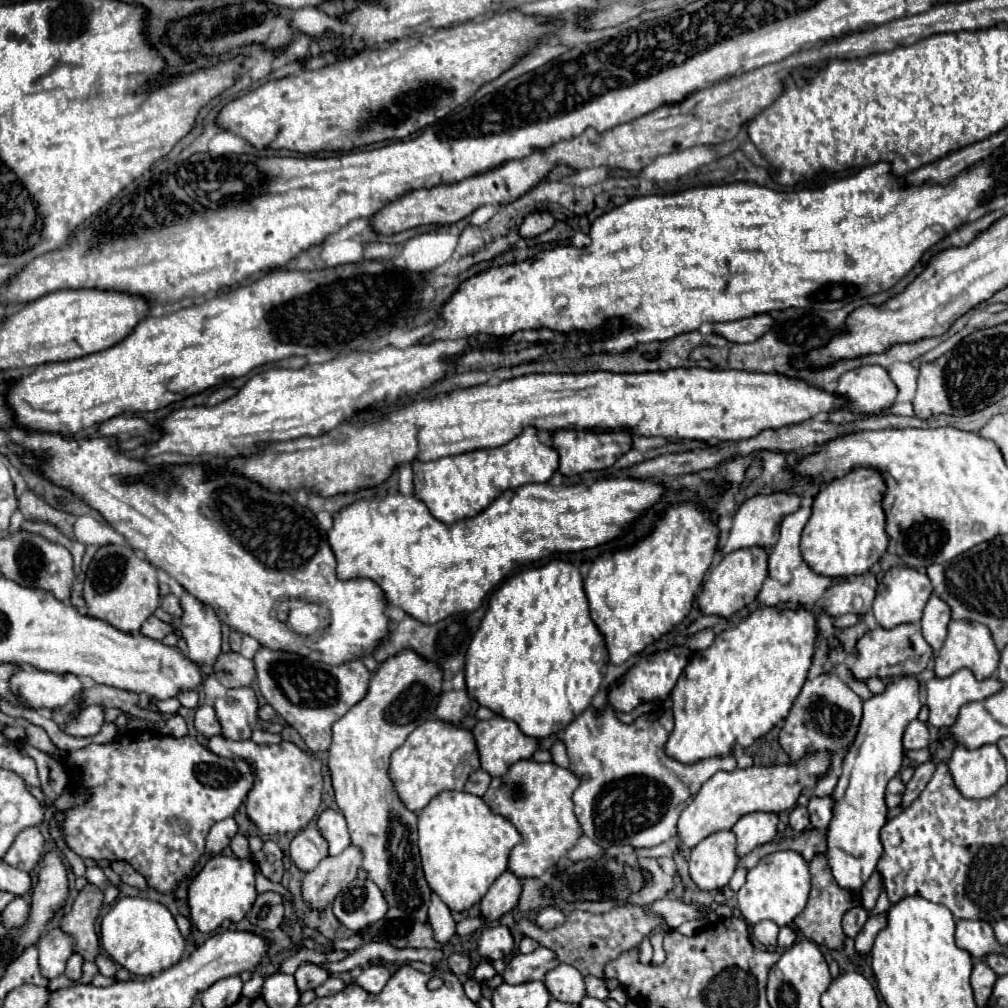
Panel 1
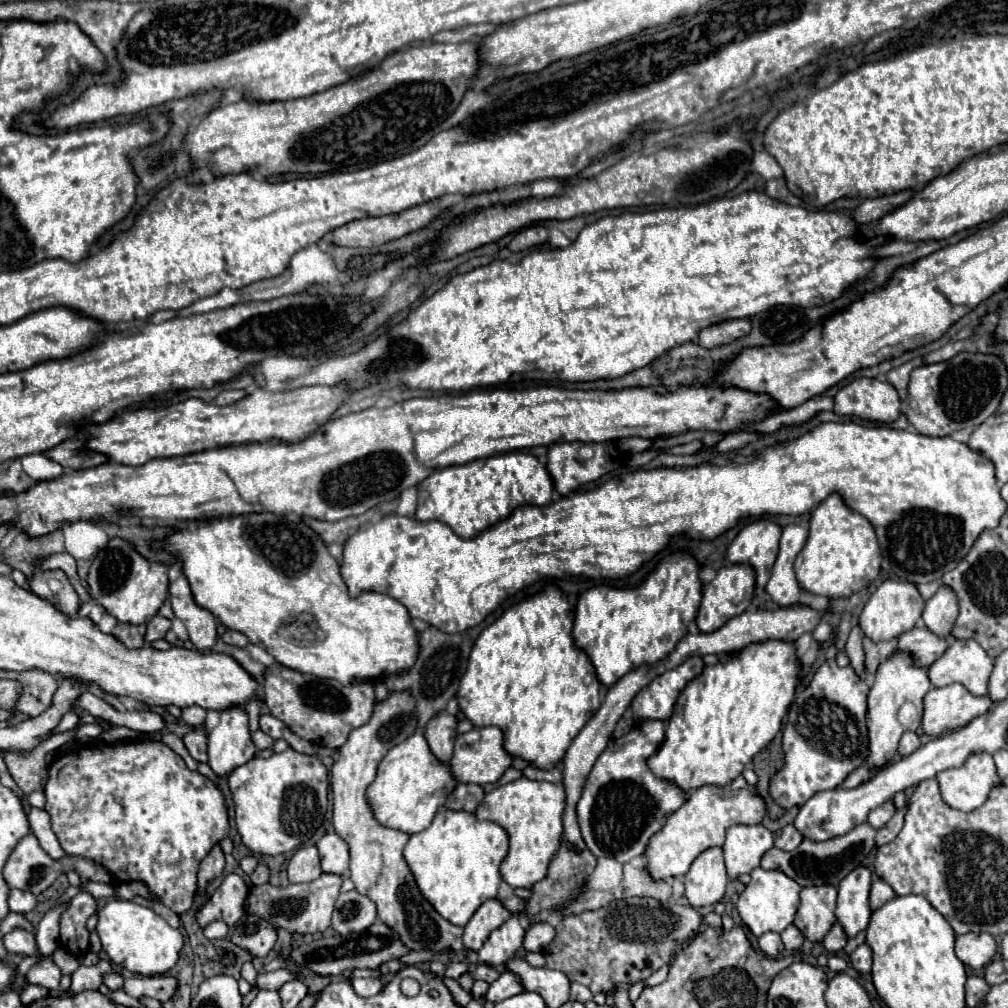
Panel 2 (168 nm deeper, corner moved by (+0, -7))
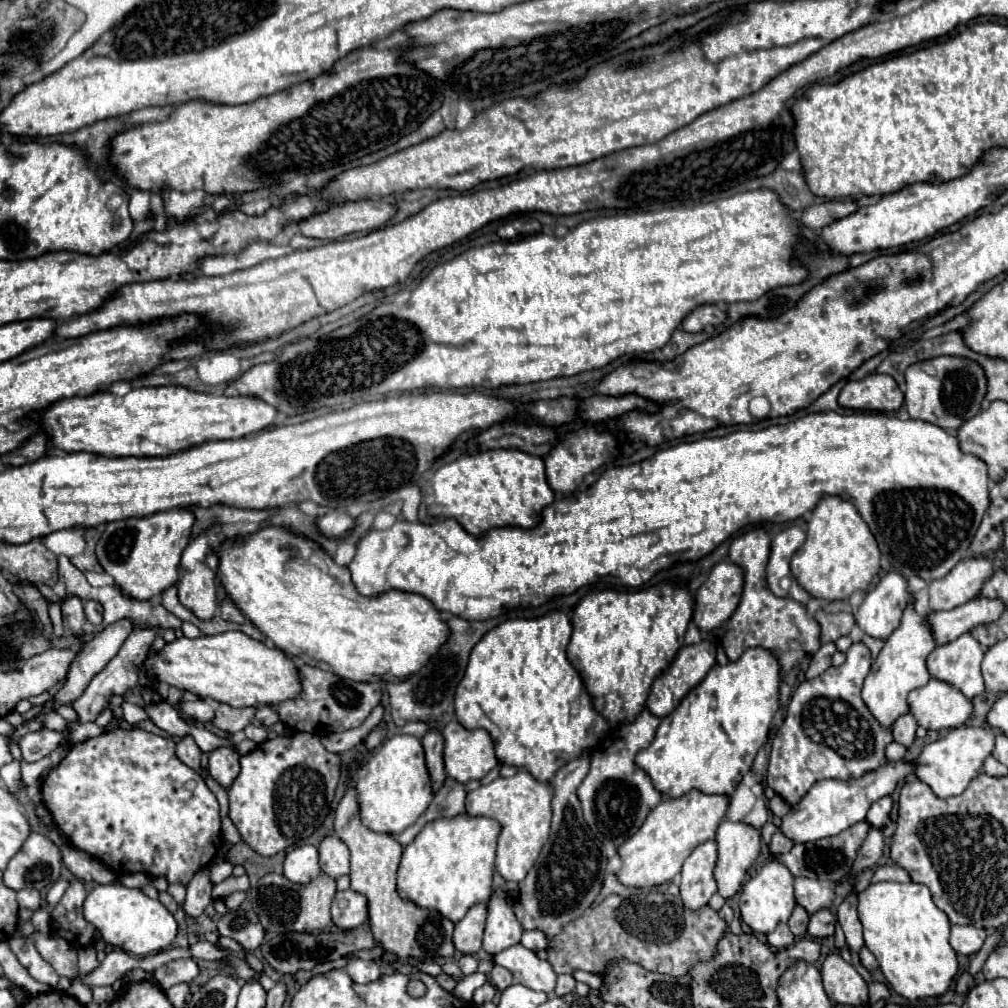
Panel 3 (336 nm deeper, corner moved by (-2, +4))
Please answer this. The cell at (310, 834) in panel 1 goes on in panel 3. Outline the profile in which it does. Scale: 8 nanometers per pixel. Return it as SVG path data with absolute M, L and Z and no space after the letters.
M303 845L303 847L289 851L285 857L283 873L289 881L299 883L299 885L313 881L321 873L317 849L313 845Z

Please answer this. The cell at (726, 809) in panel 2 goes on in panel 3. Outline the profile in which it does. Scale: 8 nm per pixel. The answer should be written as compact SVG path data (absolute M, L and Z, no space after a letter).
M687 793L677 801L663 799L651 813L635 835L619 845L617 855L621 859L621 869L617 871L619 883L625 887L655 887L675 879L681 871L683 861L689 853L703 841L715 839L715 831L723 821L727 811L727 797L709 797L705 793Z

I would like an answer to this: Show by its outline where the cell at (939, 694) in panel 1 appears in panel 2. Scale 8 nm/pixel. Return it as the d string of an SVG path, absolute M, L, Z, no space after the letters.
M961 684L931 688L923 702L925 712L921 726L929 736L941 736L955 728L961 728L971 718L987 712L993 704L989 696L973 696Z

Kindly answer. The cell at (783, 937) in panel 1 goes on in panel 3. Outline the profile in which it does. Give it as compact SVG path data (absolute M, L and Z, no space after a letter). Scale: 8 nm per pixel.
M795 905L791 917L789 917L789 929L793 931L793 935L797 937L803 937L807 933L807 923L809 923L809 913L801 907L801 905Z

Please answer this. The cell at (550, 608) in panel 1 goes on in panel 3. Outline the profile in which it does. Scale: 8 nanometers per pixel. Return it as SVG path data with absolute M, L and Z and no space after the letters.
M551 611L539 619L509 619L501 625L497 625L495 629L491 629L471 651L471 657L469 657L469 663L467 663L467 669L465 669L465 675L461 679L461 683L457 685L457 691L455 691L455 715L457 715L457 721L465 727L465 729L485 729L491 739L493 739L493 745L495 745L495 755L501 763L505 765L513 765L513 767L519 767L519 769L525 769L527 773L531 773L537 781L541 783L547 783L555 773L557 769L561 769L563 765L567 765L569 761L581 757L581 753L585 749L593 749L597 747L603 737L609 733L609 723L593 709L591 705L591 699L585 691L585 685L583 685L583 679L579 677L579 673L573 669L573 665L567 661L567 643L569 643L569 637L571 637L571 623L569 619L559 613L559 611Z

